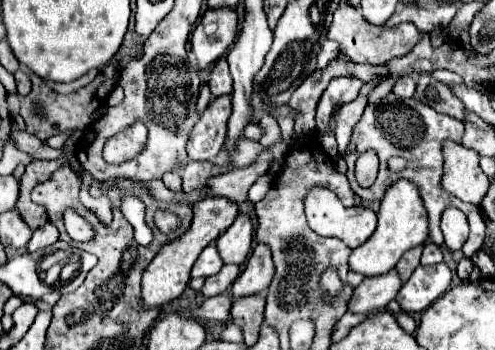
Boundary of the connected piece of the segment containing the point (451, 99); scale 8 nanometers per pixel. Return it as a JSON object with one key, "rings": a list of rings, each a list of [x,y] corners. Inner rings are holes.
{"rings":[[[426,73],[418,77],[416,97],[420,101],[426,101],[426,105],[436,109],[438,113],[444,113],[444,115],[450,115],[458,121],[464,121],[464,115],[466,115],[464,103],[446,85],[438,83],[436,79],[432,79]]]}

